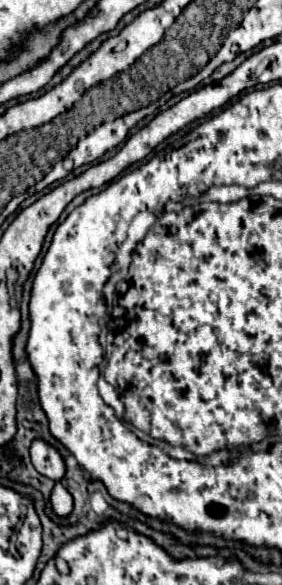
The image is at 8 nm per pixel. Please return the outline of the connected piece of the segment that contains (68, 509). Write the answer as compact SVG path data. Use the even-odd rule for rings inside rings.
M58 482L50 494L50 504L52 504L52 512L58 516L58 518L68 518L72 514L72 496L70 492Z

